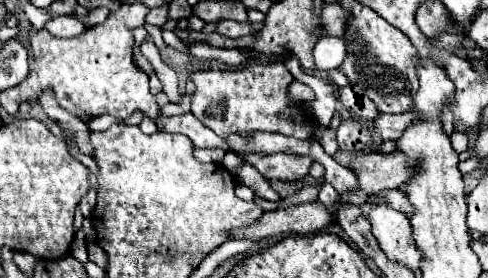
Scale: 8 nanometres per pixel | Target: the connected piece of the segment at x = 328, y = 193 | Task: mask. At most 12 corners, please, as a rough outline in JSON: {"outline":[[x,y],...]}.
{"outline":[[325,182],[319,190],[319,202],[333,206],[339,200],[337,190]]}

